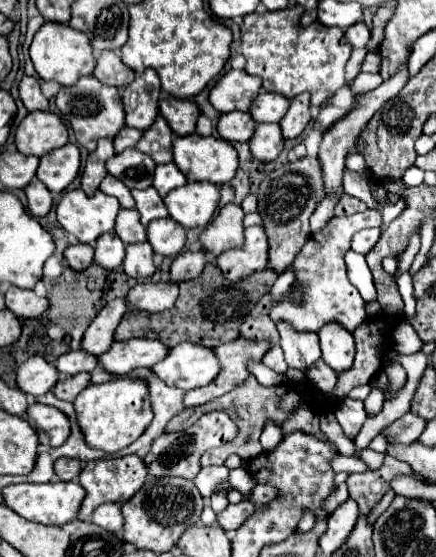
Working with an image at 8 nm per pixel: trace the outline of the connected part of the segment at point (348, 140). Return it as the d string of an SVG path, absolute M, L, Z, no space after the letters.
M402 67L398 75L390 77L388 81L384 81L378 89L372 89L368 93L362 93L362 95L356 95L354 101L356 101L356 107L346 113L340 121L336 121L332 127L328 127L328 131L324 133L324 139L320 143L320 151L318 151L318 157L320 157L320 163L322 163L322 171L324 171L324 183L326 183L326 193L344 193L342 191L342 173L344 173L344 161L346 161L346 155L350 153L350 147L354 147L354 143L358 141L360 133L364 131L366 123L372 119L372 115L386 103L390 101L408 81L408 69Z

